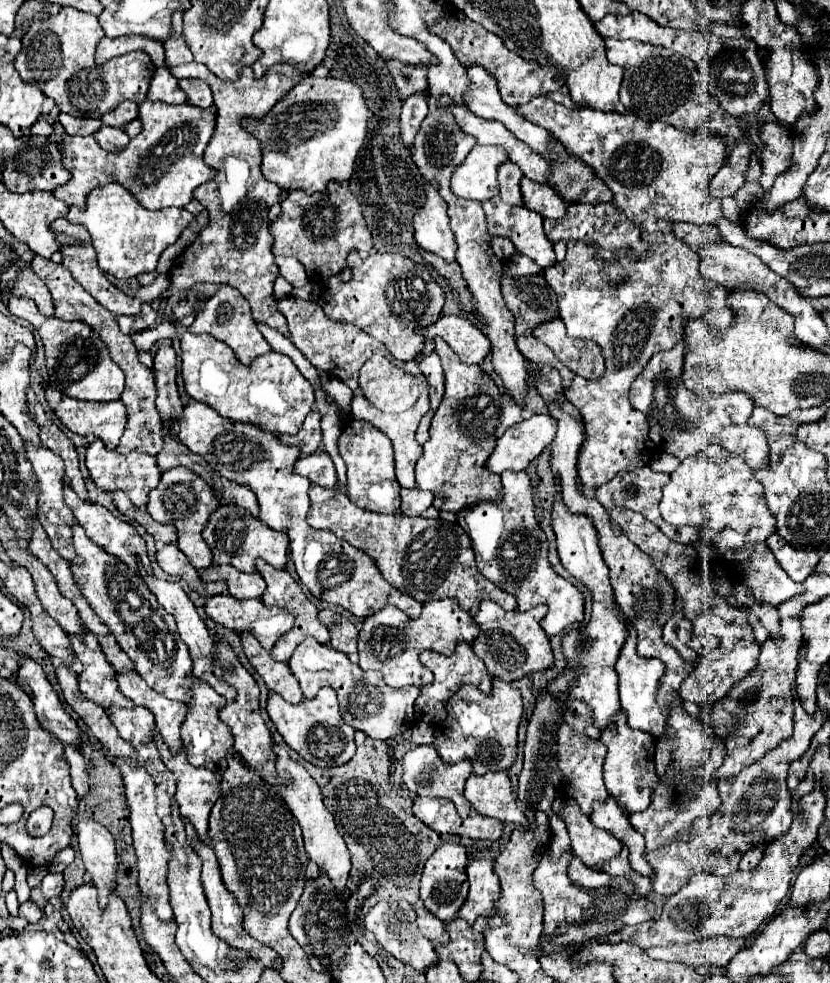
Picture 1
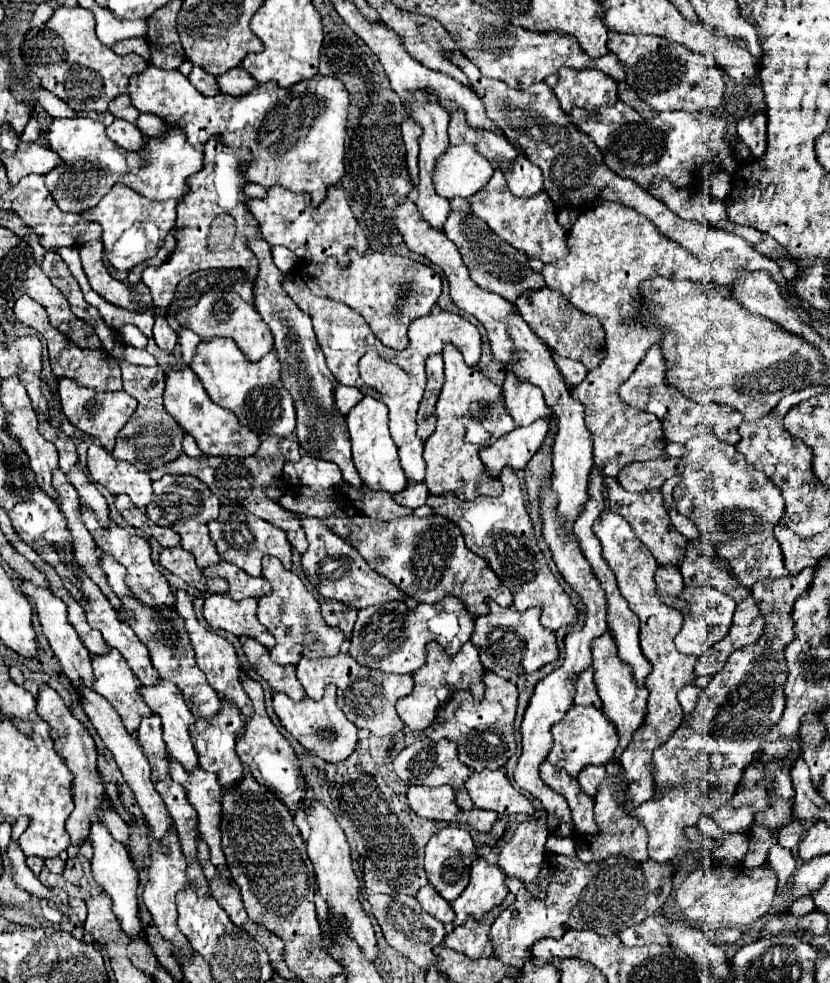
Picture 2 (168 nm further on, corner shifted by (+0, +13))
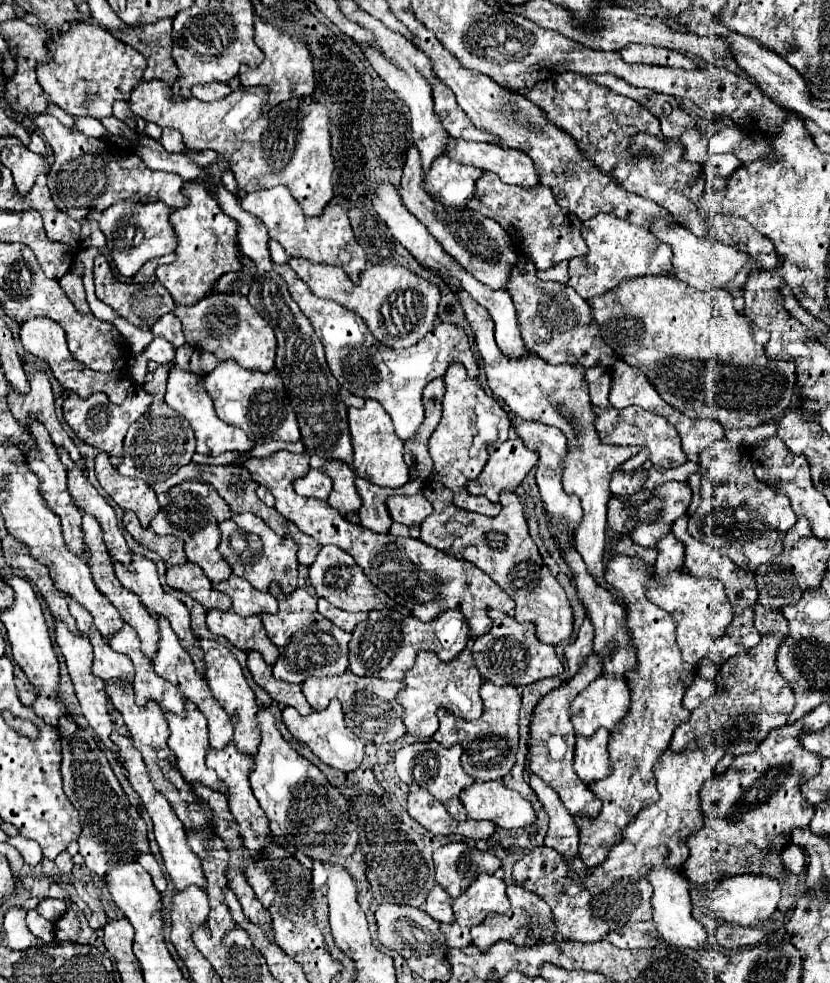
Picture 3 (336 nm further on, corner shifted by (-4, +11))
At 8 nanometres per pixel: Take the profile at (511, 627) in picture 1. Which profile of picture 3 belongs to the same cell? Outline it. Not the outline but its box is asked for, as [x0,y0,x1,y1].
[473,610,563,686]

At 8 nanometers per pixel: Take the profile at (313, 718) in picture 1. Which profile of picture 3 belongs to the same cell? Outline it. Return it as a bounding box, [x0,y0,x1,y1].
[283,700,365,772]

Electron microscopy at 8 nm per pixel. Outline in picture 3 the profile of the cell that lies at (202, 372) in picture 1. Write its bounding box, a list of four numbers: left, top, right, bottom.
[205,360,299,444]

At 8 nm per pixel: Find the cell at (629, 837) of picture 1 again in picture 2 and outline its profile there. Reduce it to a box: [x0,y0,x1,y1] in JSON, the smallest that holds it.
[577,762,621,796]

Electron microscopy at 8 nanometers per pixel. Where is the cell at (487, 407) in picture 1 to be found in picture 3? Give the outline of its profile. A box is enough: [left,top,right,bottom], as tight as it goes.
[429,362,511,516]

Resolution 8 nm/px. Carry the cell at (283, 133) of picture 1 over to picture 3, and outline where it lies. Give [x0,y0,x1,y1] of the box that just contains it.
[131,80,335,216]

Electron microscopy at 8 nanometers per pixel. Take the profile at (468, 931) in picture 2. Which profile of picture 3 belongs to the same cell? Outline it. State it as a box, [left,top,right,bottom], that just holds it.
[471,886,553,952]

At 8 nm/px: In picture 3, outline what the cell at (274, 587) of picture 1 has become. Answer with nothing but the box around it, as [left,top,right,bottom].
[261,582,351,684]

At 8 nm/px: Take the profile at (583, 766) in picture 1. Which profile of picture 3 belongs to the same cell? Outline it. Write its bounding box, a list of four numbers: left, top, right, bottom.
[571,676,631,736]

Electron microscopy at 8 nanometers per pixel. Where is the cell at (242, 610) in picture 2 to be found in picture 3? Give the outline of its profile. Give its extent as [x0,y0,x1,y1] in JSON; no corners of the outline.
[207,610,279,664]

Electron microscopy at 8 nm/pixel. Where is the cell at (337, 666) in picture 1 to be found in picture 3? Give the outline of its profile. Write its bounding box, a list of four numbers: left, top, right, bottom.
[303,672,407,744]

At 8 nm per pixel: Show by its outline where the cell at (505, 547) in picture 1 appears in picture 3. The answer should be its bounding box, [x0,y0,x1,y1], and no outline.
[421,482,573,644]

